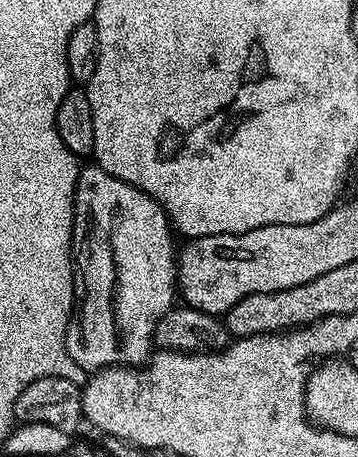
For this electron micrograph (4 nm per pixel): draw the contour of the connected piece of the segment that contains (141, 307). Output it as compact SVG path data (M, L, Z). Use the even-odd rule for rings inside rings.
M96 166L82 167L75 194L73 195L73 316L69 319L69 329L67 330L67 354L75 358L75 362L86 374L100 372L103 368L116 368L118 366L141 366L154 355L155 345L153 335L157 329L157 323L167 315L175 306L178 299L177 291L177 254L178 249L173 248L174 229L171 227L169 217L157 203L143 190L107 174L107 170Z

